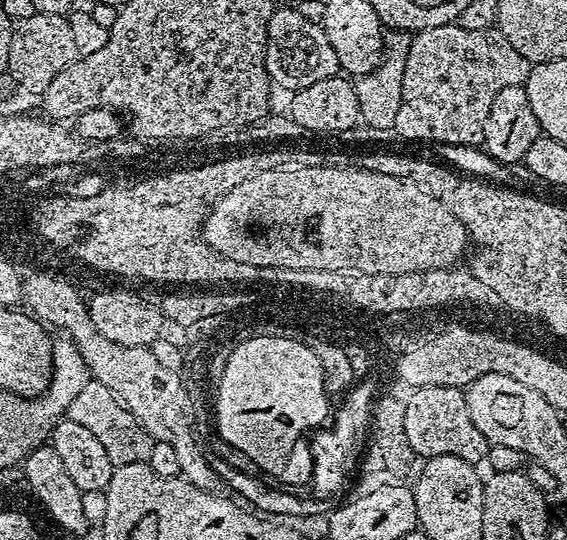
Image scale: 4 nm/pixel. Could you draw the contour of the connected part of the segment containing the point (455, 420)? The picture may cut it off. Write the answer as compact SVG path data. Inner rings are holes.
M424 385L421 389L413 389L410 394L405 401L406 431L408 442L418 458L428 459L451 455L470 463L478 463L477 461L483 460L491 452L489 440L483 435L483 431L479 431L479 427L475 427L471 419L464 388L455 385Z

